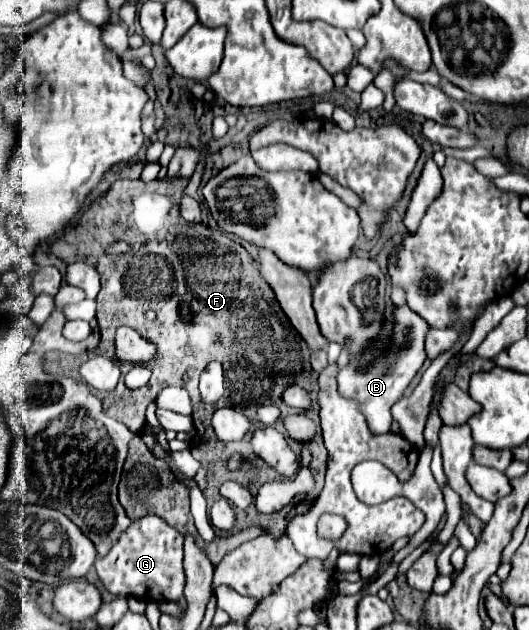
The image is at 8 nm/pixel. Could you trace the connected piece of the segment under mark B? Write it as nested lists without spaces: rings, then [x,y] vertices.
[[[396,307],[392,311],[396,323],[394,323],[394,343],[388,345],[386,351],[382,351],[368,367],[358,369],[356,363],[348,363],[338,373],[338,391],[346,399],[356,399],[360,403],[360,409],[364,411],[364,419],[368,423],[368,429],[374,435],[384,435],[390,431],[392,415],[390,407],[402,397],[408,383],[414,379],[414,375],[420,371],[420,367],[426,361],[424,351],[424,335],[428,331],[428,325],[424,319],[420,319],[410,307]]]

